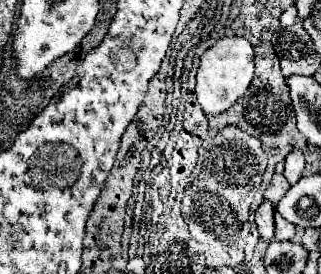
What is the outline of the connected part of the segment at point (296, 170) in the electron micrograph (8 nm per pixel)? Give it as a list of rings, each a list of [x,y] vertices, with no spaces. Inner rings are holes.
[[[294,149],[292,153],[286,155],[286,167],[284,167],[284,177],[288,179],[290,185],[294,185],[304,171],[304,153],[300,149]]]

